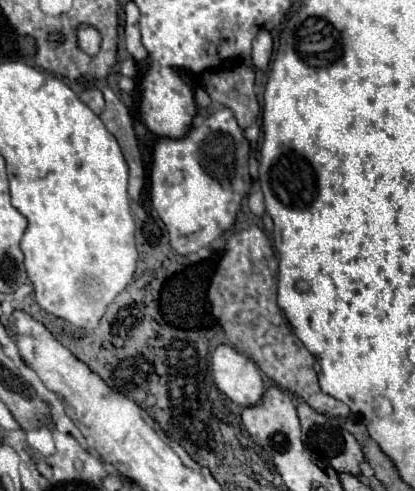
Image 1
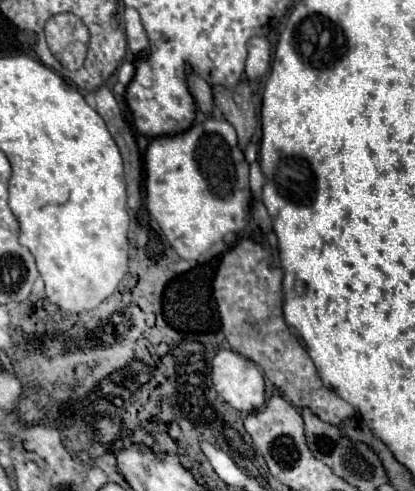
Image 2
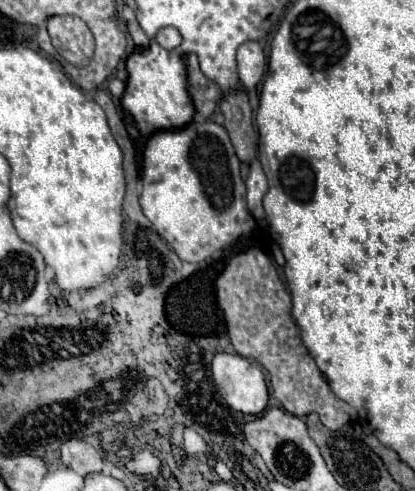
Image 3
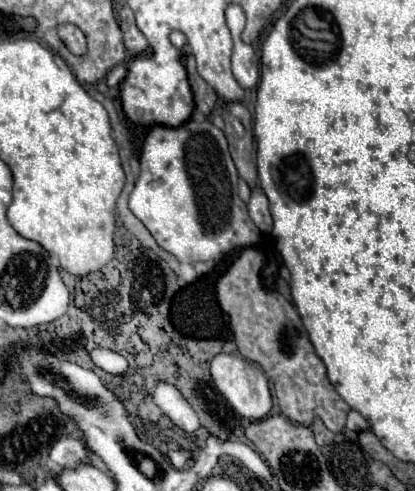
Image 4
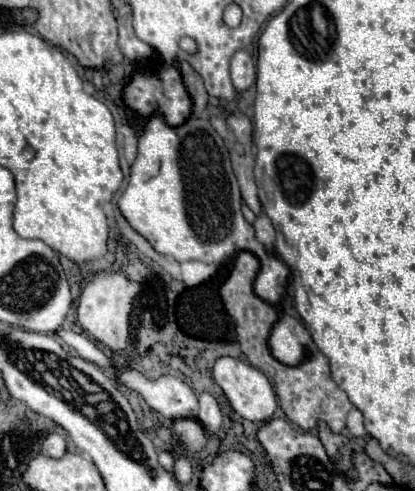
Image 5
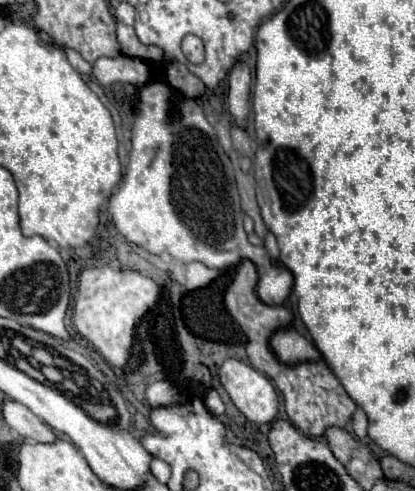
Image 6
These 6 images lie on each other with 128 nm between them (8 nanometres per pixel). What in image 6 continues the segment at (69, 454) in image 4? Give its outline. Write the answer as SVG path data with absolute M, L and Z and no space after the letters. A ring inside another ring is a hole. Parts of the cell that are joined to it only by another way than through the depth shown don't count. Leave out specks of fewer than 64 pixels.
M4 400L2 402L2 416L12 426L18 434L24 438L36 440L36 442L54 442L56 436L48 424L44 424L28 406L14 402L14 400Z

